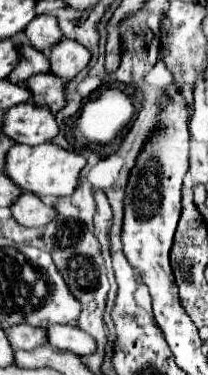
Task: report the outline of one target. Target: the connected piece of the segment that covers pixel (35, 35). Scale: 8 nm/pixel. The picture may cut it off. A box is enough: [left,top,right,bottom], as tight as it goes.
[25,16,63,52]

